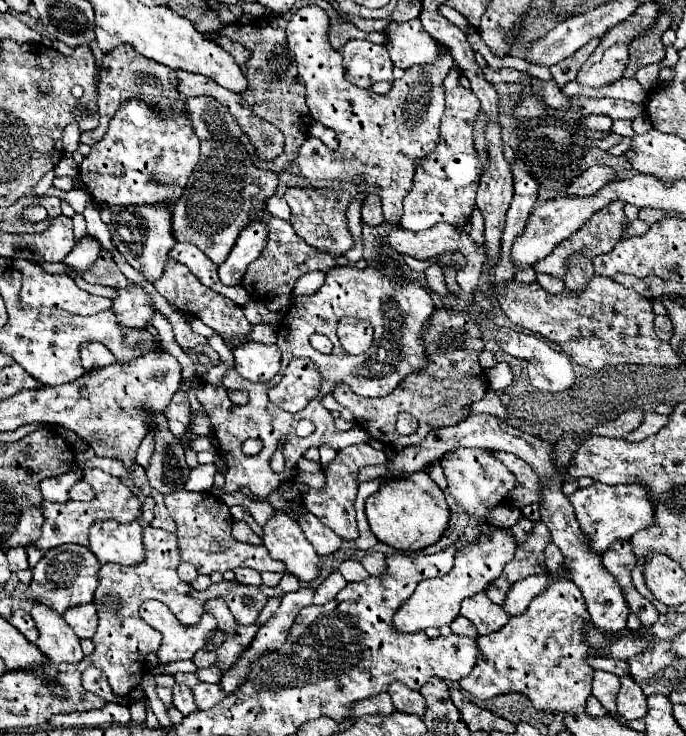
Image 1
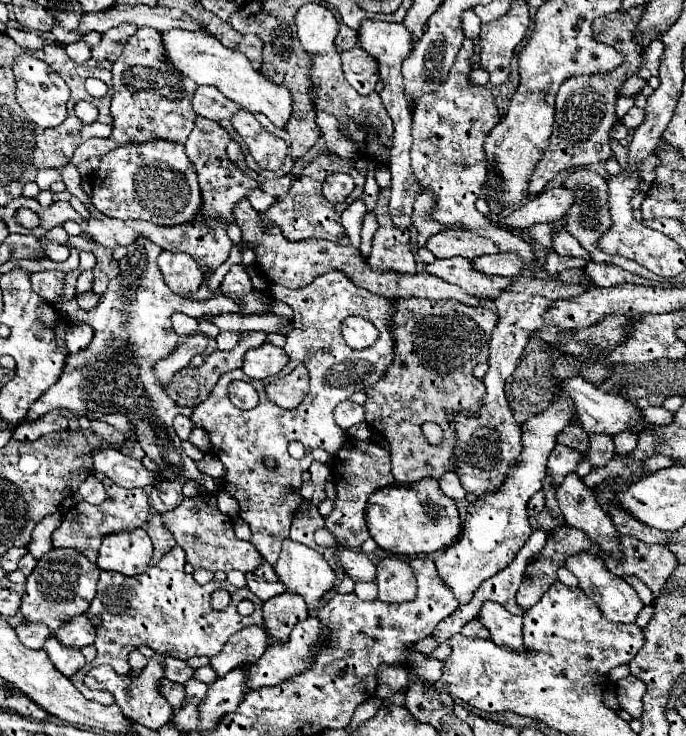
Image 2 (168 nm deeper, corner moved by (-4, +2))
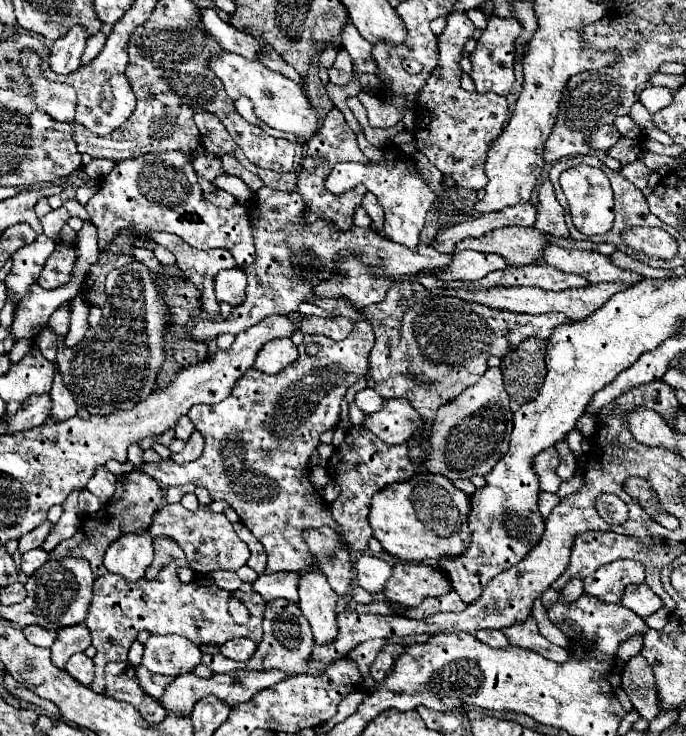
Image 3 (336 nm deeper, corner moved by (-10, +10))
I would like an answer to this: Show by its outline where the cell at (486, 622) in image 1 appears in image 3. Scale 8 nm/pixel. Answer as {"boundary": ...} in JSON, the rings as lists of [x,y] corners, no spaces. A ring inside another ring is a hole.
{"boundary":[[[532,616],[526,618],[524,622],[518,622],[518,624],[512,624],[512,626],[504,628],[502,632],[512,646],[528,648],[528,650],[532,650],[536,654],[542,654],[544,658],[554,660],[554,662],[566,662],[568,660],[568,650],[564,650],[564,648],[552,644],[550,640],[546,640],[540,634],[538,622]]]}

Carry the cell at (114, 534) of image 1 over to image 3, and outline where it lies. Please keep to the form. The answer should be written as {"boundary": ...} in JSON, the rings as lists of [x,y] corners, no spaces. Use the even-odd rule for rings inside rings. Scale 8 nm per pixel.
{"boundary":[[[146,530],[142,534],[124,534],[110,544],[104,556],[104,566],[108,572],[116,572],[128,580],[140,580],[152,562],[152,534]]]}

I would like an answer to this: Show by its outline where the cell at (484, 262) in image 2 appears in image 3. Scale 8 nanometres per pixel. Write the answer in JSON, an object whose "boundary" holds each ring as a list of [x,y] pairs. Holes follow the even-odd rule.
{"boundary":[[[456,252],[448,270],[434,270],[438,278],[448,280],[480,280],[494,270],[508,268],[506,260],[500,254],[484,254],[484,252]]]}

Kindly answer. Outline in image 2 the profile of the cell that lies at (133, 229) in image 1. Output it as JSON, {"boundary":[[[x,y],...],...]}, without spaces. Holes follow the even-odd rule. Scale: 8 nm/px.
{"boundary":[[[138,238],[132,246],[128,246],[128,254],[120,260],[122,272],[118,274],[118,278],[110,280],[106,292],[102,294],[102,298],[98,302],[98,310],[94,308],[90,312],[82,312],[74,300],[62,304],[62,314],[70,320],[84,320],[86,324],[90,324],[94,330],[94,338],[86,350],[70,354],[70,358],[66,358],[66,370],[62,370],[62,378],[58,378],[58,382],[54,386],[50,386],[50,390],[46,394],[42,394],[42,398],[38,398],[38,402],[34,402],[34,406],[30,406],[30,414],[26,414],[26,422],[34,422],[54,408],[66,408],[74,416],[82,414],[82,412],[100,412],[100,414],[118,412],[118,414],[124,414],[138,428],[138,442],[140,442],[142,450],[146,452],[146,456],[150,456],[158,464],[158,468],[166,474],[166,478],[174,480],[176,476],[188,476],[188,480],[198,484],[198,494],[204,494],[206,492],[204,478],[198,472],[196,462],[190,460],[182,452],[180,438],[172,430],[172,420],[178,414],[188,416],[192,412],[192,408],[180,408],[164,394],[158,378],[154,378],[154,362],[166,358],[176,348],[178,340],[174,340],[174,330],[172,330],[172,322],[170,322],[170,316],[174,312],[182,312],[186,316],[200,318],[202,314],[218,316],[236,313],[240,310],[240,305],[229,298],[224,298],[224,296],[214,296],[214,298],[204,300],[204,302],[194,302],[194,300],[188,300],[188,298],[174,294],[166,286],[166,282],[162,280],[162,274],[158,272],[160,268],[156,264],[156,258],[160,252],[162,252],[162,248],[158,248],[148,238]]]}

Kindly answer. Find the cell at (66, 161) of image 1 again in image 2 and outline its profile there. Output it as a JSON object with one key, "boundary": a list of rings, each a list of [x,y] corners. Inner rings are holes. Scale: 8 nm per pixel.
{"boundary":[[[44,169],[40,170],[36,176],[35,182],[40,190],[47,190],[51,184],[57,181],[62,181],[59,169]]]}

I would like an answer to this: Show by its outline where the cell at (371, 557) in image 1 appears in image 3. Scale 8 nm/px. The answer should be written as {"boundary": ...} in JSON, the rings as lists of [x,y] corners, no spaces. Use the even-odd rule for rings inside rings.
{"boundary":[[[398,562],[384,586],[386,598],[402,606],[418,606],[426,596],[444,594],[444,590],[450,590],[446,574],[440,568],[416,562]]]}

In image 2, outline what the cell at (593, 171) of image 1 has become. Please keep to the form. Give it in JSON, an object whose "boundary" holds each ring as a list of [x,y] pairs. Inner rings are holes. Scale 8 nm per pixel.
{"boundary":[[[566,188],[546,190],[538,196],[534,196],[532,200],[526,200],[520,208],[508,212],[504,216],[504,222],[508,226],[520,228],[520,230],[530,228],[540,222],[556,222],[568,212],[572,202],[574,202],[574,194]]]}

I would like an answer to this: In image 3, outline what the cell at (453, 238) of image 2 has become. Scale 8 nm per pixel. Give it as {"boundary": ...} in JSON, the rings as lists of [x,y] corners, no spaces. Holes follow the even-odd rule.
{"boundary":[[[496,228],[488,236],[466,238],[456,244],[456,252],[460,250],[478,250],[478,252],[494,252],[502,254],[510,266],[524,266],[540,262],[540,250],[546,246],[542,232],[536,228]]]}

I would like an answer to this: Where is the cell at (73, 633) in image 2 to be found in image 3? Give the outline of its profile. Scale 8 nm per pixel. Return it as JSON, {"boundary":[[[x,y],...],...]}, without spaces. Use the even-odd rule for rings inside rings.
{"boundary":[[[74,624],[74,626],[66,626],[64,630],[58,630],[58,638],[52,644],[52,662],[58,668],[64,668],[66,660],[76,654],[82,652],[90,646],[92,636],[86,624]]]}

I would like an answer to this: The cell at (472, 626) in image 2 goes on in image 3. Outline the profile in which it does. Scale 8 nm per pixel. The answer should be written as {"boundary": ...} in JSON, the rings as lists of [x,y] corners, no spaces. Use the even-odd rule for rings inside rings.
{"boundary":[[[478,630],[476,638],[480,642],[486,642],[492,648],[504,648],[504,646],[508,646],[508,640],[506,640],[506,636],[500,630]]]}

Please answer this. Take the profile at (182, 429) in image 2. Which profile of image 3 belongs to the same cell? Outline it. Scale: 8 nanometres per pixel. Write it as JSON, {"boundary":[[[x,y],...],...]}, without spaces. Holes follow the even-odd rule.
{"boundary":[[[182,416],[182,418],[178,420],[178,424],[176,424],[176,438],[180,438],[180,440],[188,440],[192,432],[194,432],[194,424],[192,424],[192,420],[190,420],[188,416]]]}

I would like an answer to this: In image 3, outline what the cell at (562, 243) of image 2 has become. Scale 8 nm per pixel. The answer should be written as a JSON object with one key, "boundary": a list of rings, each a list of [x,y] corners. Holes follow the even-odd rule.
{"boundary":[[[544,182],[540,186],[540,196],[538,196],[538,212],[536,212],[536,224],[540,232],[548,232],[558,238],[570,238],[568,226],[564,222],[564,208],[554,196],[552,184]]]}

